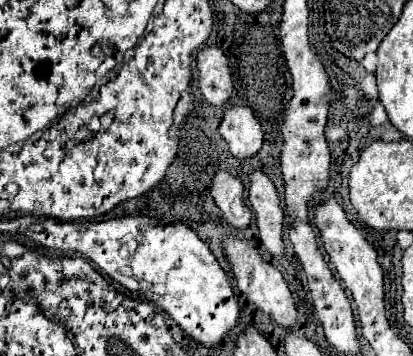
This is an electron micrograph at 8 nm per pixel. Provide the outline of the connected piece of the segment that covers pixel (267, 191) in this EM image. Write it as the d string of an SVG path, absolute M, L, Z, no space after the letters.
M250 172L250 206L256 212L256 226L260 230L260 242L266 250L276 256L286 256L286 244L282 240L284 212L280 208L280 198L272 180L262 172Z

